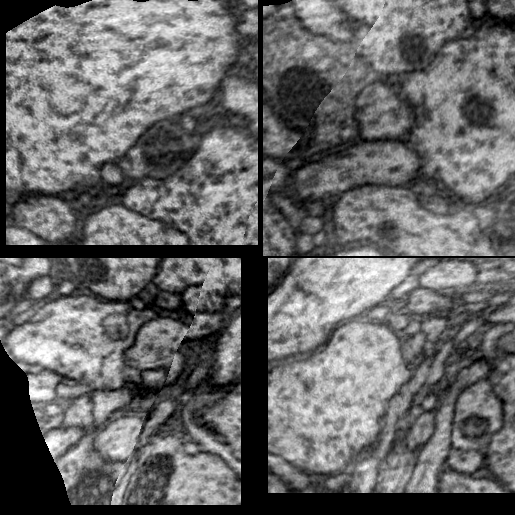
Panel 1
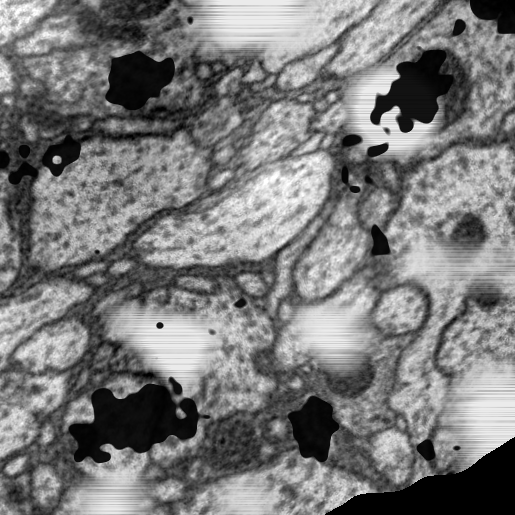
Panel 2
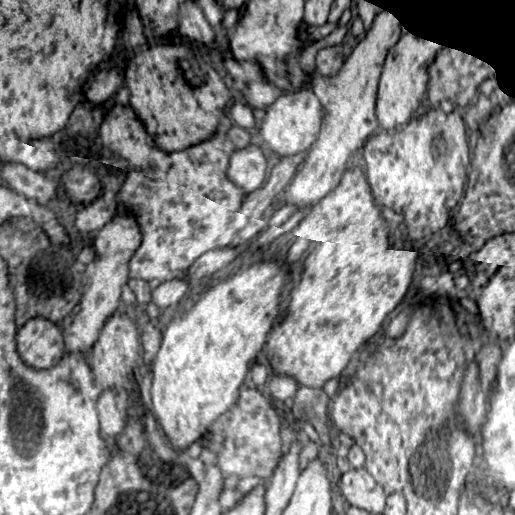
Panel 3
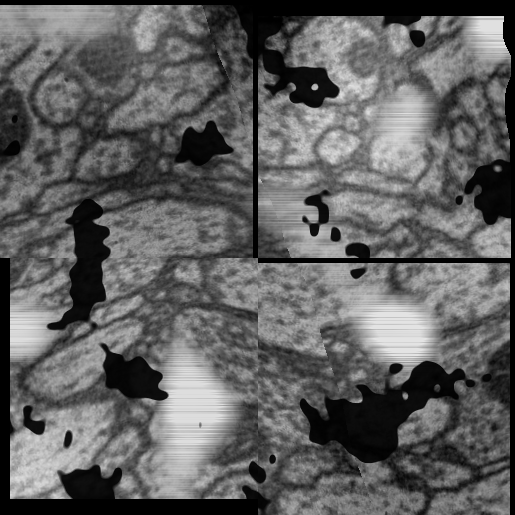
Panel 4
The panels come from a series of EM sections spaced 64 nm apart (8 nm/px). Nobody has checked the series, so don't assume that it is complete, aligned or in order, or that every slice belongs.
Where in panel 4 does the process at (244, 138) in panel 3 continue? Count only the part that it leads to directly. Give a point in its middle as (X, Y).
(353, 122)

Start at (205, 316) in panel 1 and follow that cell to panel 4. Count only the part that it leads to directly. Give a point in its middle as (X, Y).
(336, 145)

